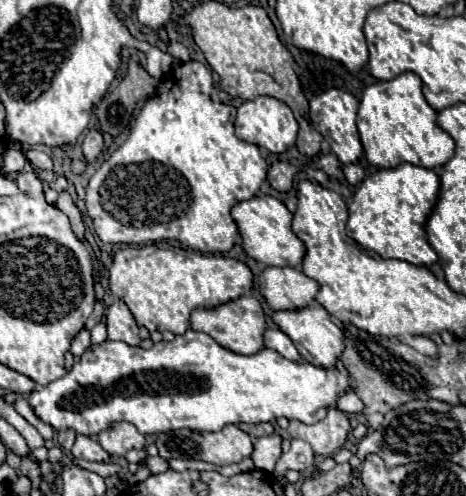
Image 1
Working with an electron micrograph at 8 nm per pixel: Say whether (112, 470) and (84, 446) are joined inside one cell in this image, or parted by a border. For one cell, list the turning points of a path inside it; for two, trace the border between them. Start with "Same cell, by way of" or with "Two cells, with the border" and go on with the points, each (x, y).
Two cells, with the border (74, 460), (82, 459), (99, 463), (110, 463), (113, 460)

